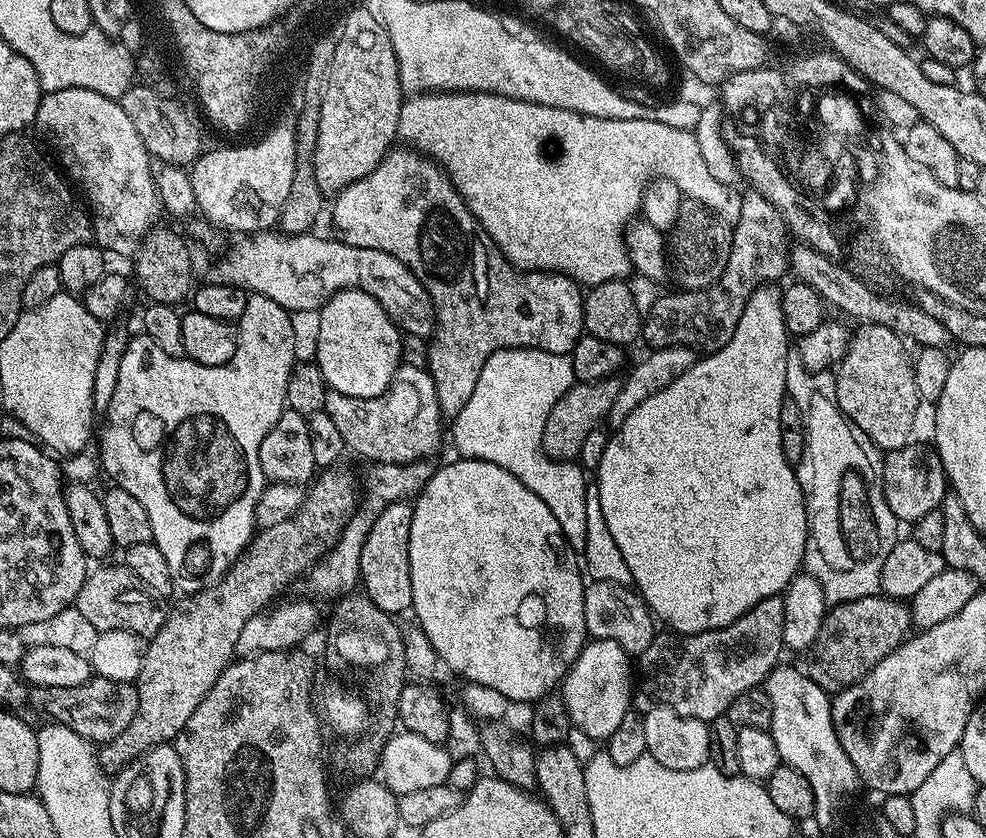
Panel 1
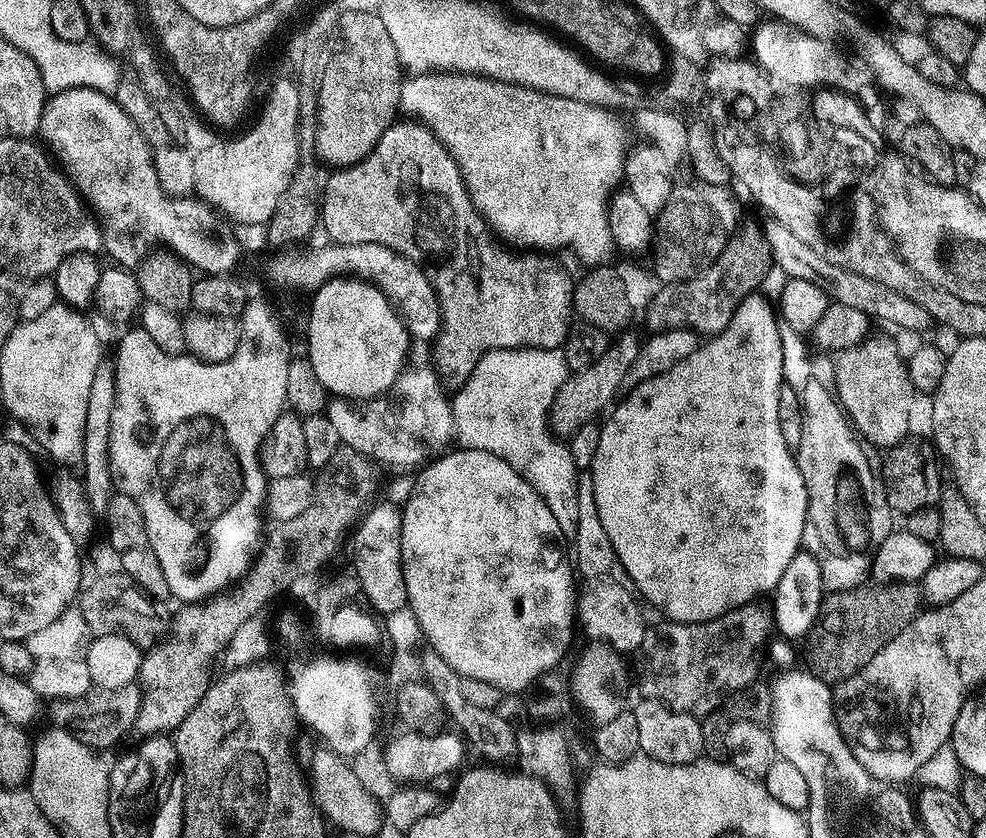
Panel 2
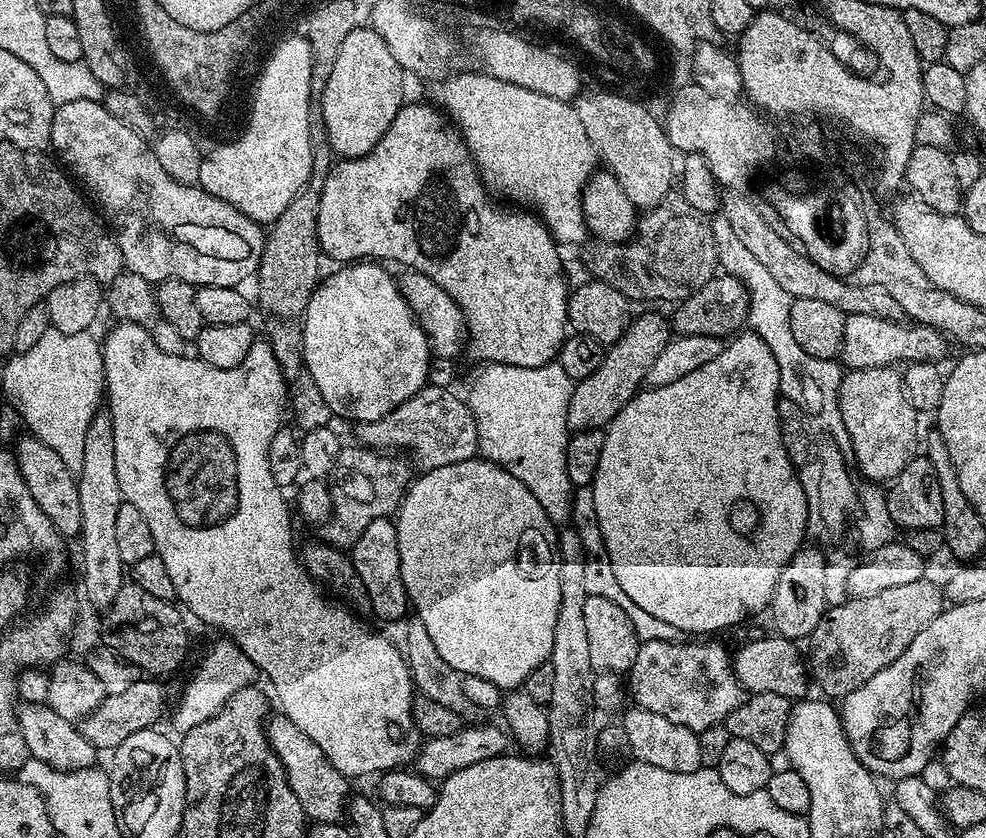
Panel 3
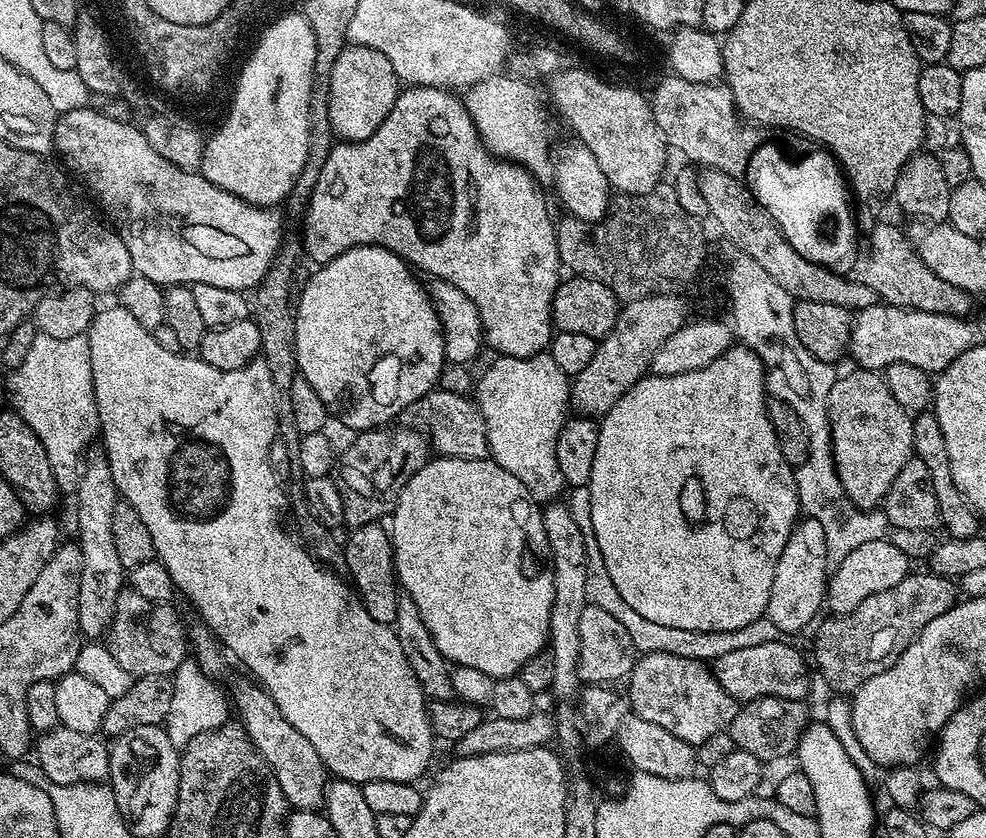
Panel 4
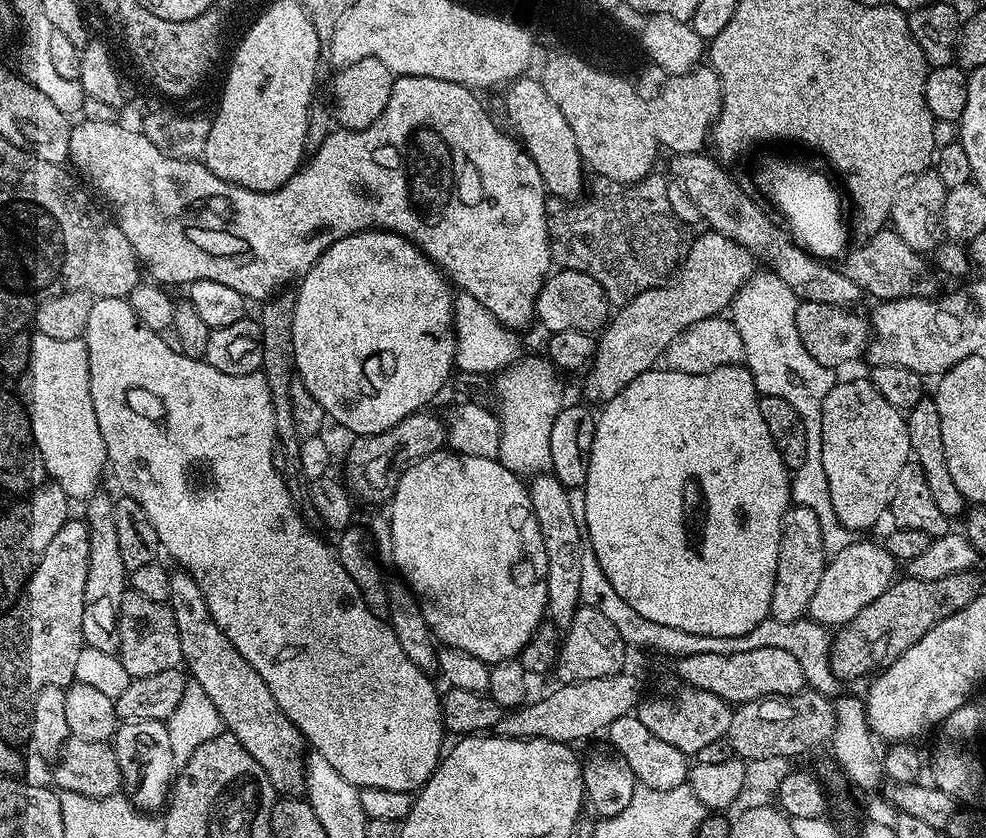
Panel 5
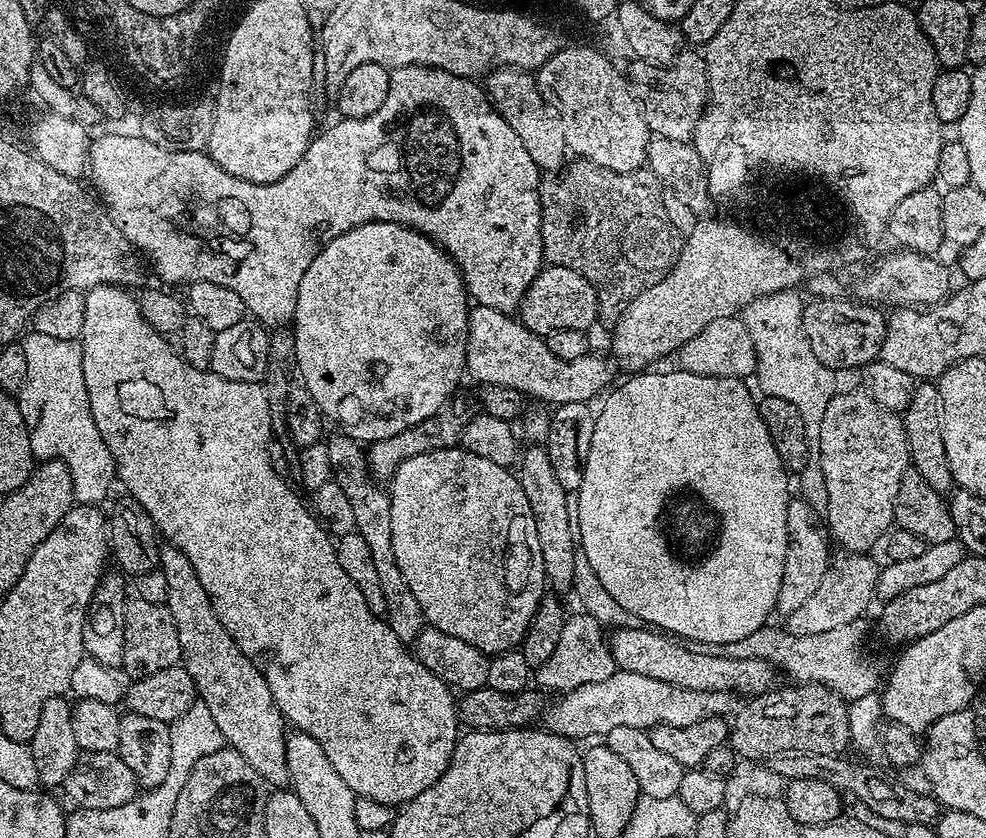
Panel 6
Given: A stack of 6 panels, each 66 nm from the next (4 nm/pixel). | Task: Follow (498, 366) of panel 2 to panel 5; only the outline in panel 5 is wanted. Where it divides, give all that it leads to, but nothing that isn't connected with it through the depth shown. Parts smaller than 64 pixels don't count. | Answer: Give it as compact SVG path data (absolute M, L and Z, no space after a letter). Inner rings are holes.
M521 358L495 377L495 403L498 405L502 442L499 461L521 478L532 478L537 473L547 473L550 462L550 432L554 418L558 418L565 403L560 393L557 373L547 359Z

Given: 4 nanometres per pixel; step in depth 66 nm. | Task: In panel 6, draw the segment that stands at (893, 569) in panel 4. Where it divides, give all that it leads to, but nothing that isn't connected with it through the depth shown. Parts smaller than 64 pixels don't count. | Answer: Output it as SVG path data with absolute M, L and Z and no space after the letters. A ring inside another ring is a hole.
M848 552L831 561L822 574L822 582L810 594L810 599L798 606L798 610L787 613L786 627L794 634L822 634L825 630L835 630L850 622L861 619L868 608L868 603L876 596L876 583L880 577L881 565L871 560L871 555L863 552Z

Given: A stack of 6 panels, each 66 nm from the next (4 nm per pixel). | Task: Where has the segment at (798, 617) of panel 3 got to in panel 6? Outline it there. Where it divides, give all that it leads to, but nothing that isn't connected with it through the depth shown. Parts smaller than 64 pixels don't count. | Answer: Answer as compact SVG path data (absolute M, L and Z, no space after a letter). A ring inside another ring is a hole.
M803 498L789 499L786 522L788 523L788 549L782 566L782 586L778 586L776 599L776 612L780 614L798 610L798 606L804 605L810 599L810 594L814 594L818 582L822 582L822 574L826 574L830 563L830 555L828 556L830 540L822 527L821 517Z

